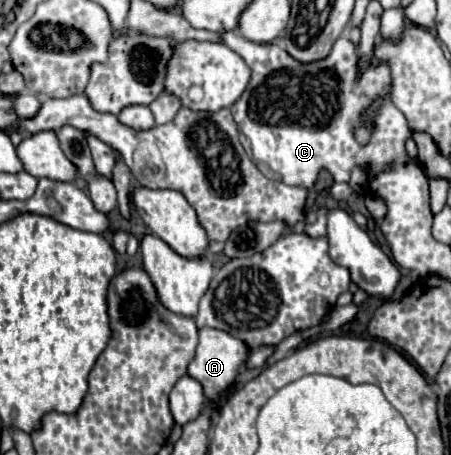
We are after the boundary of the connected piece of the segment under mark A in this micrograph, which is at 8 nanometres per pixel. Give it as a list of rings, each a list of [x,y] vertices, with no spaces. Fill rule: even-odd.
[[[201,328],[199,330],[199,344],[197,344],[197,352],[193,356],[193,360],[189,362],[189,376],[195,378],[205,392],[207,400],[217,400],[227,386],[235,380],[237,372],[241,370],[243,362],[247,360],[247,344],[239,342],[239,338],[223,332],[223,330],[213,330],[213,328]]]

